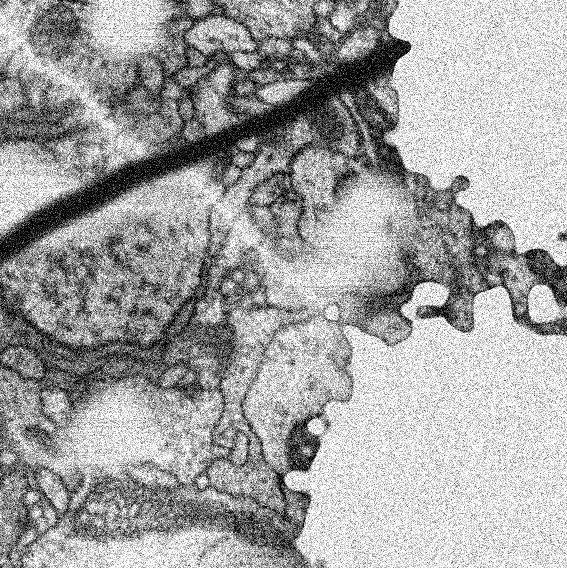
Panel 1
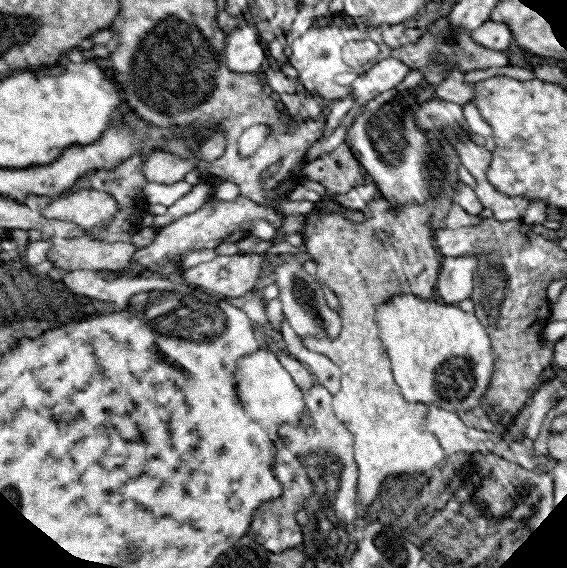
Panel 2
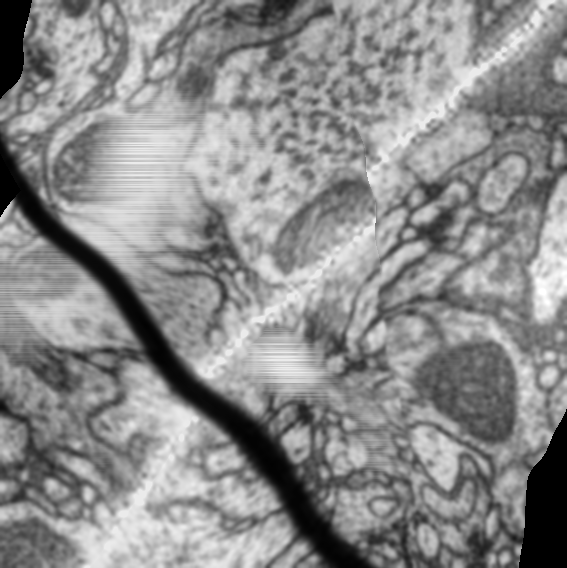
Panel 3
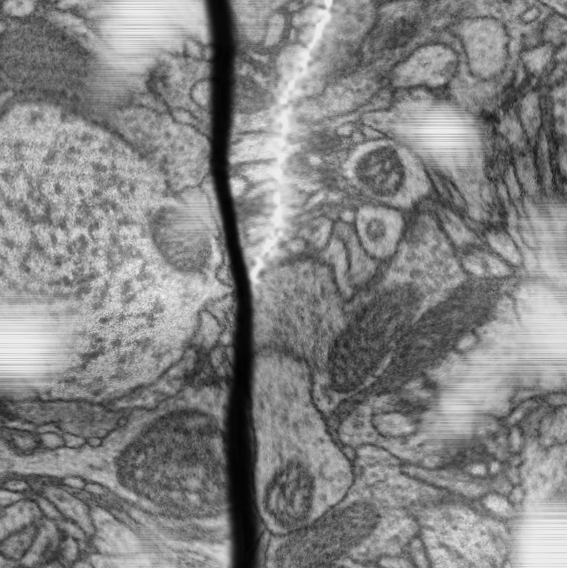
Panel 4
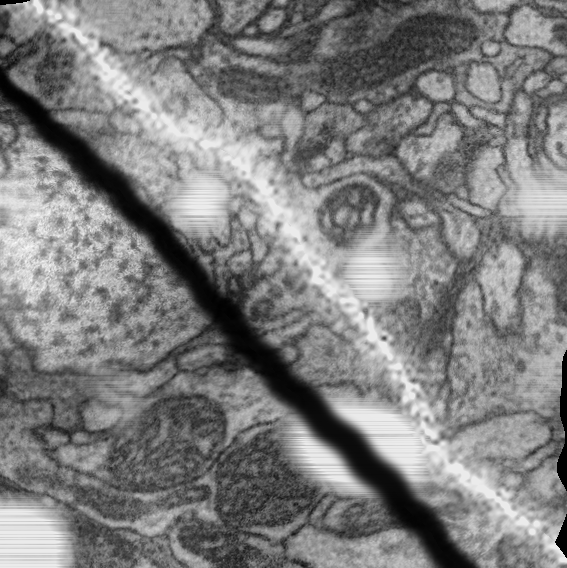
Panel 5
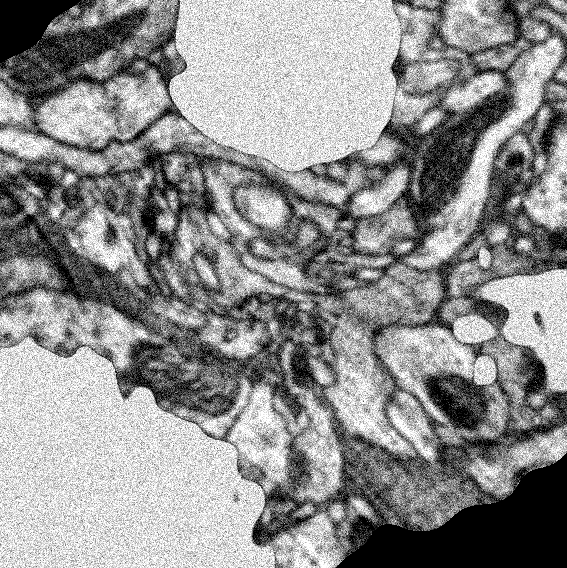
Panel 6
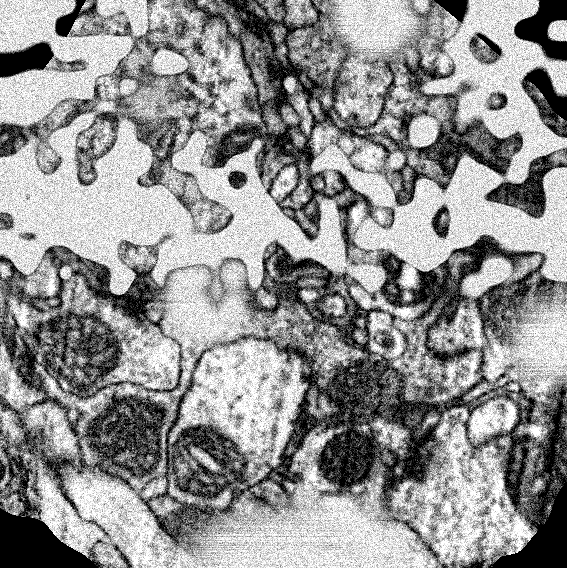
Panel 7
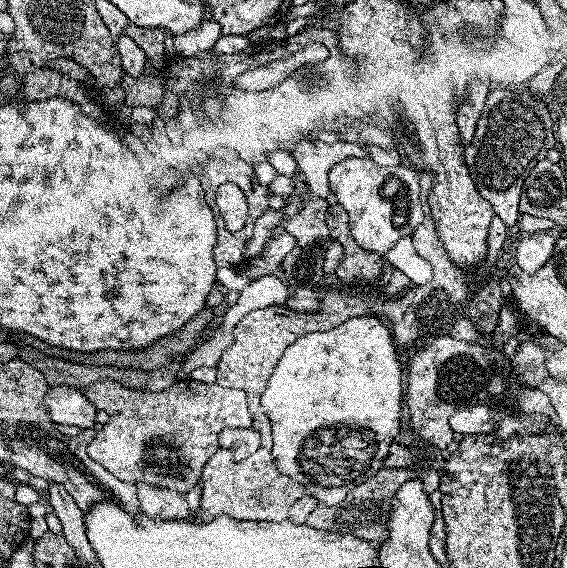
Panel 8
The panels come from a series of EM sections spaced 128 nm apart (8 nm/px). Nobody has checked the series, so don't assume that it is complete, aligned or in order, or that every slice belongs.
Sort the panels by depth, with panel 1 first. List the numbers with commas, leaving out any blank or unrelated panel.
1, 8, 7, 5, 4, 3, 2, 6

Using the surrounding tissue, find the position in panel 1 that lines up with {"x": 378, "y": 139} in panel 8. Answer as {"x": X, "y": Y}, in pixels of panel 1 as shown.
{"x": 338, "y": 122}

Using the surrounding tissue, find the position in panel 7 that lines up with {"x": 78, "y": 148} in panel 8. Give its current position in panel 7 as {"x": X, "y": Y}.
{"x": 213, "y": 59}

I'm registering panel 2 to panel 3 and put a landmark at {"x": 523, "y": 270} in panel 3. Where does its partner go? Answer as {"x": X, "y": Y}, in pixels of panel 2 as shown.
{"x": 86, "y": 131}

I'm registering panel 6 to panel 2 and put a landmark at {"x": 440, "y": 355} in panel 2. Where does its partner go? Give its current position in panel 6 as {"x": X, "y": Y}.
{"x": 433, "y": 363}

